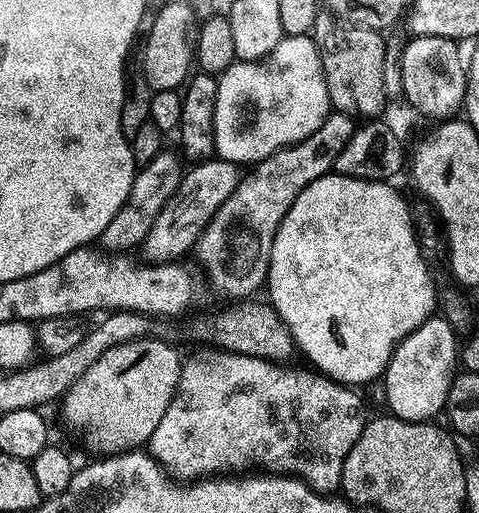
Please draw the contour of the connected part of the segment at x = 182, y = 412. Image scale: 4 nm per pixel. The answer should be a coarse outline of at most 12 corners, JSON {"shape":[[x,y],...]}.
{"shape":[[182,363],[152,458],[335,492],[368,415],[314,369]]}

